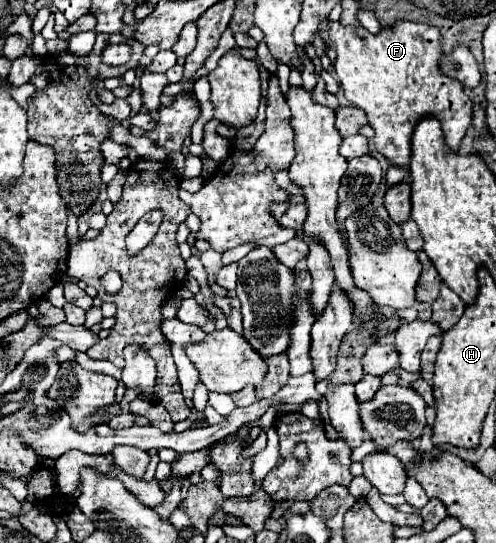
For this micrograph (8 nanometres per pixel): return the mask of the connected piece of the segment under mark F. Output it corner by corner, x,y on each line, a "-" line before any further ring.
410,20
394,22
382,28
380,34
354,38
344,50
336,52
334,72
346,98
366,112
368,124
376,132
376,150
396,166
410,164
410,138
422,116
436,116
442,122
452,150
458,150
466,128
472,124
472,102
458,80
440,72
442,58
440,30

